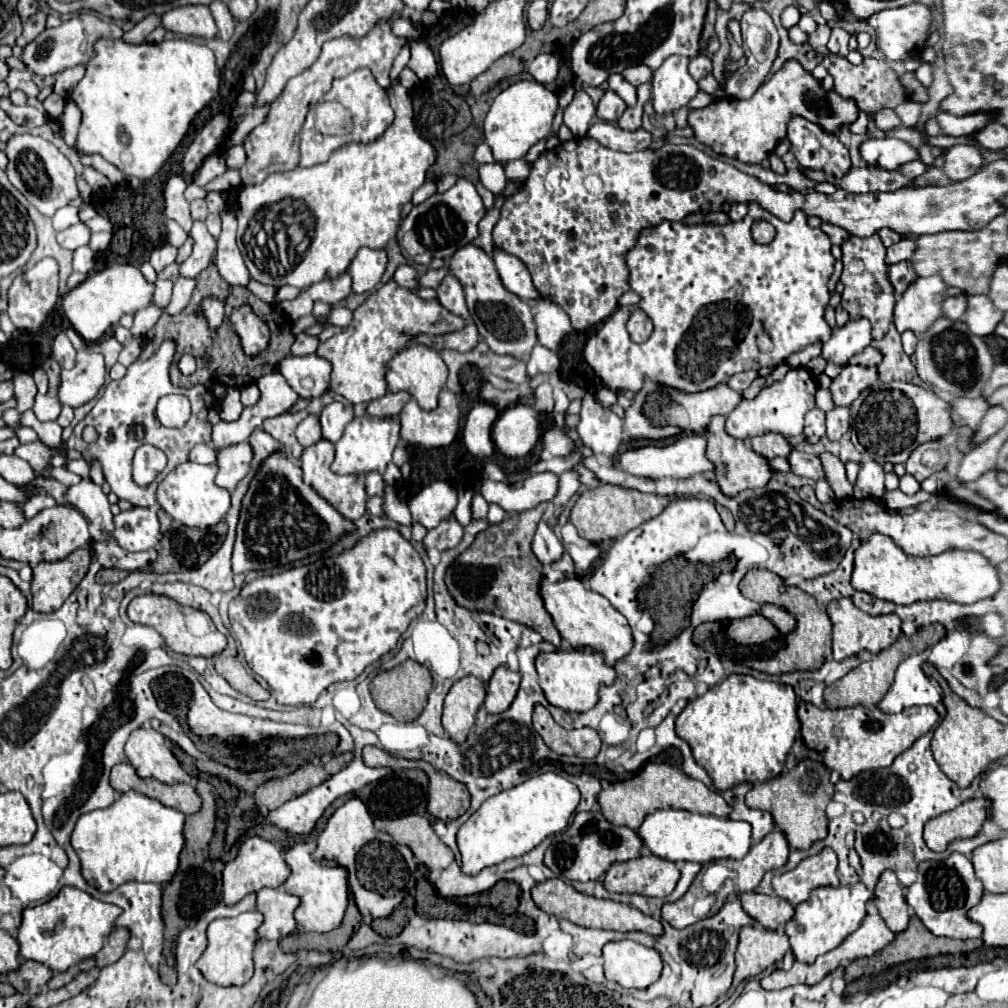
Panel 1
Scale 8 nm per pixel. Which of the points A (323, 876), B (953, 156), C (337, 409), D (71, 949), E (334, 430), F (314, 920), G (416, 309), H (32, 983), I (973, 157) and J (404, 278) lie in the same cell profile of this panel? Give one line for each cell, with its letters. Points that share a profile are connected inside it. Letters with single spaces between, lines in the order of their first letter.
A F
B I
C E
D
G
H
J

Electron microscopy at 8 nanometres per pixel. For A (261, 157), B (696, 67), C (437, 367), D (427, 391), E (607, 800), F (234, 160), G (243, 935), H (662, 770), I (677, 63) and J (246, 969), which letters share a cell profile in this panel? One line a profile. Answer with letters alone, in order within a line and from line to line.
A
B
C D
E H
F
G J
I

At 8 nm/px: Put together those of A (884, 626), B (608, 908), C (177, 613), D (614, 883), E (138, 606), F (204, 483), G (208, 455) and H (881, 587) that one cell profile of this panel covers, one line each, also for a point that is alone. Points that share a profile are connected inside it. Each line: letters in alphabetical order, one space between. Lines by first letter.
A
B
C E
D
F
G
H

